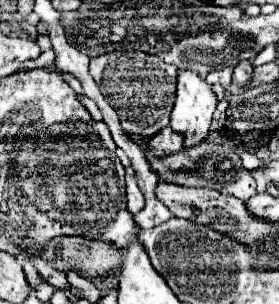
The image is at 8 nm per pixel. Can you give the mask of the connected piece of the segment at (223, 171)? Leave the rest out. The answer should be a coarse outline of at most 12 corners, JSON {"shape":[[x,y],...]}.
{"shape":[[201,141],[155,157],[159,181],[247,201],[255,179],[225,143]]}

